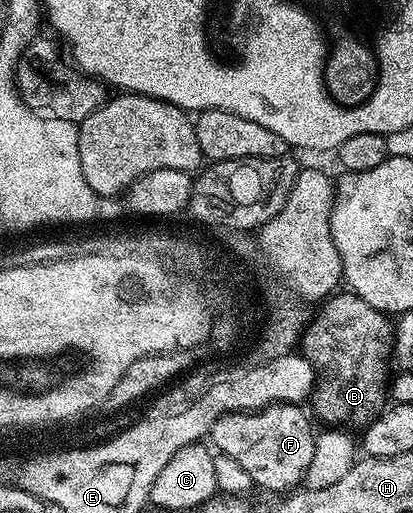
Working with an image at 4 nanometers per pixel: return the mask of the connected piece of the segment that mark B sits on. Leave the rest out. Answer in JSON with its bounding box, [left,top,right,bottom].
[301,293,393,428]

